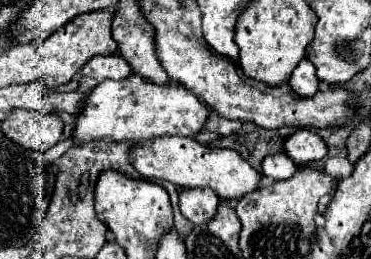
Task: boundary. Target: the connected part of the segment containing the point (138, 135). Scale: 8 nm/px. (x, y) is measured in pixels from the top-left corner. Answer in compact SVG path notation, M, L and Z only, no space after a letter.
M120 55L92 57L90 63L82 67L84 77L92 77L102 83L96 85L86 95L82 111L76 115L76 125L70 137L74 145L102 141L106 137L130 143L142 143L146 139L162 135L194 137L204 127L204 121L208 117L208 107L204 107L200 99L192 95L190 89L186 89L184 85L156 85L136 73L132 75L130 73L132 69Z

